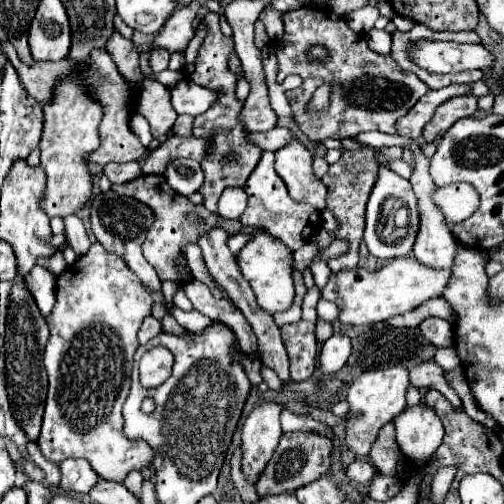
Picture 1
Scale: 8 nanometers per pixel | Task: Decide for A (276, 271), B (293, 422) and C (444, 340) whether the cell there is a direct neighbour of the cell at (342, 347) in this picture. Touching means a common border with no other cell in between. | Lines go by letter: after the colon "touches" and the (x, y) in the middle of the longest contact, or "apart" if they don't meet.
A: apart
B: apart
C: apart

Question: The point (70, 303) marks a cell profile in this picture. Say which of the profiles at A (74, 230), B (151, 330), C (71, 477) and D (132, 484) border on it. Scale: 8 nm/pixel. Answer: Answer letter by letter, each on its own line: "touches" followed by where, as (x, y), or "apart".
A: touches (86, 251)
B: touches (139, 329)
C: touches (87, 461)
D: touches (129, 472)

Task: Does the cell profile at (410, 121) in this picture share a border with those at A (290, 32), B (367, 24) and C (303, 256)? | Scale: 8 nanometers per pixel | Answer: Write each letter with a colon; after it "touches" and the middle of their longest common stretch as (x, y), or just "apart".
A: touches (408, 111)
B: apart
C: apart

